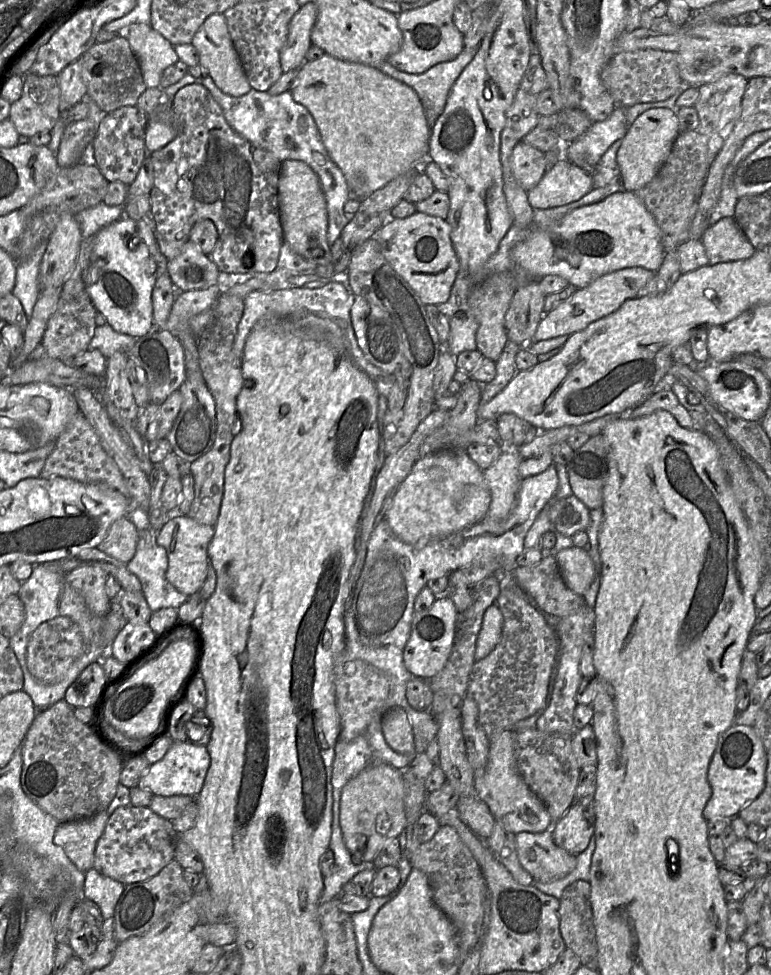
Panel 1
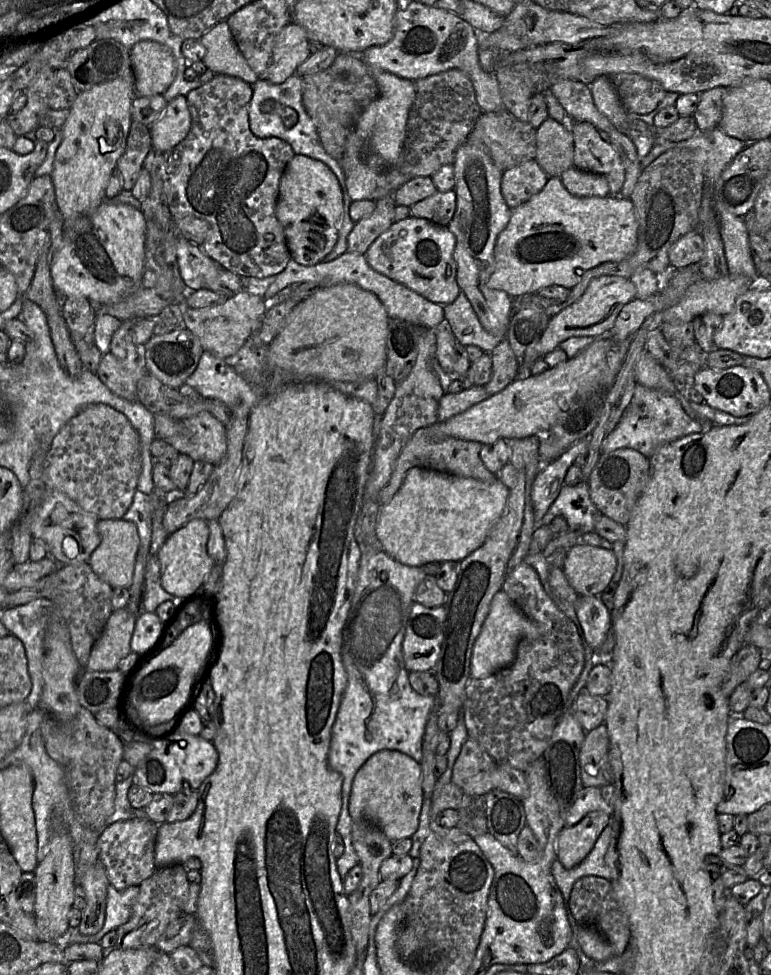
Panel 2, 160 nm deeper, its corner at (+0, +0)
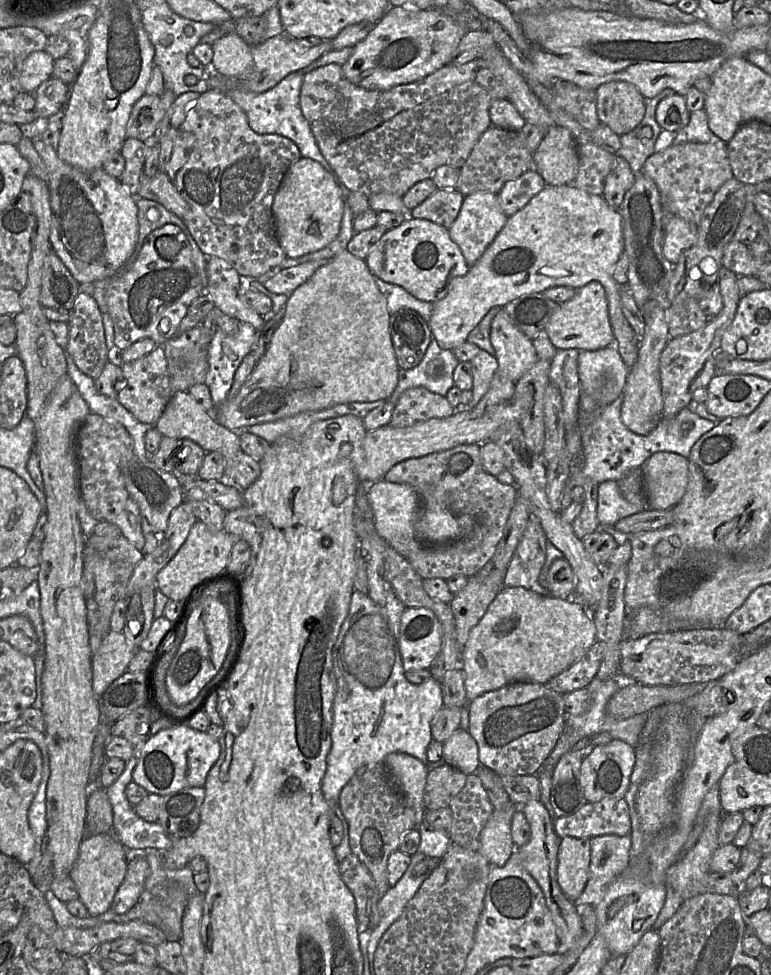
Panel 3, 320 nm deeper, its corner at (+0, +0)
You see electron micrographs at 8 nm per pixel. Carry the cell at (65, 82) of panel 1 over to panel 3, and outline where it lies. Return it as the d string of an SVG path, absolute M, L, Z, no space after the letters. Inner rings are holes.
M51 77L43 82L34 92L36 105L34 113L37 119L48 120L52 115L64 109L69 85Z

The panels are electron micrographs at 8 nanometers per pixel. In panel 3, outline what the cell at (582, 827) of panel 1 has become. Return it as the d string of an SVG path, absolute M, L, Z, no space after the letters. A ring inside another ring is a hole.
M563 837L558 851L558 883L573 903L583 892L589 874L590 838Z

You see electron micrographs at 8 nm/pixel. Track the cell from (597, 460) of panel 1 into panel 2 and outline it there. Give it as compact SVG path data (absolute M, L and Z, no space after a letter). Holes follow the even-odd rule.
M630 448L601 453L588 478L590 497L601 514L627 525L649 478L650 460Z

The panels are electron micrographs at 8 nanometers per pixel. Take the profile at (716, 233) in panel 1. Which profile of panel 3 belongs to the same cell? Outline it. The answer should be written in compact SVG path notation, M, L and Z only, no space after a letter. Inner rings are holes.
M591 281L577 289L572 298L559 304L545 331L557 350L573 348L590 351L614 345L608 300L603 285L598 281Z

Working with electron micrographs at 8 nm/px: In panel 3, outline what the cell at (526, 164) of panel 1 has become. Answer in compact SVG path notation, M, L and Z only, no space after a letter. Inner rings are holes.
M529 169L503 185L498 193L501 209L510 217L539 194L545 186L542 176L535 169Z

